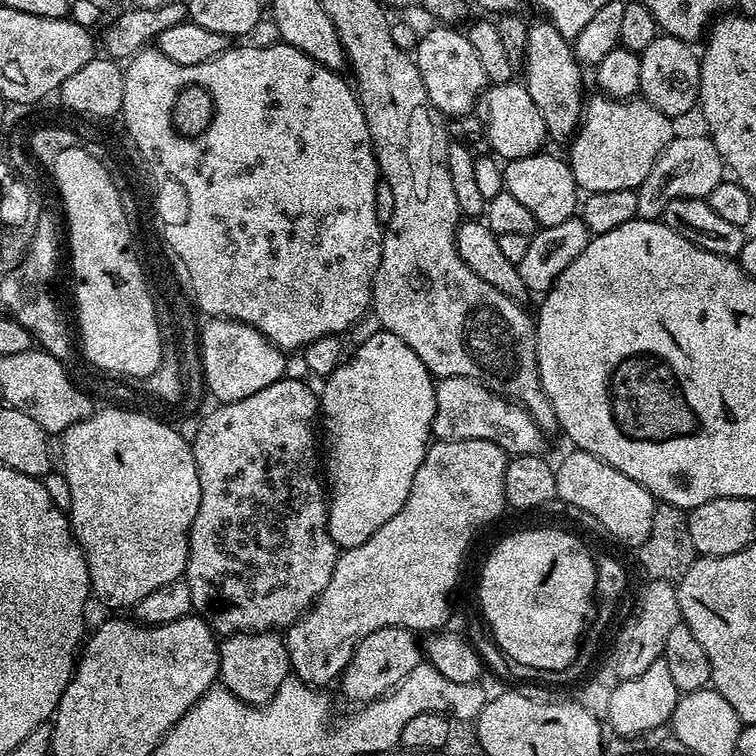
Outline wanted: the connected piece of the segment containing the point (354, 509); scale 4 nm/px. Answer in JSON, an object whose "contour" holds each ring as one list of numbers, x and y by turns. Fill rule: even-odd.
{"contour":[[376,330,376,333,373,336,366,337,357,346,356,353,352,357,350,356,323,381,324,392,319,393,320,411,322,413,322,448,323,451,324,448,328,451,328,476,326,472,326,480,330,485,328,529,330,530,330,538,334,538,336,547,340,550,362,546,362,542,366,542,366,538,370,538,375,532,382,530,382,526,386,526,386,522,390,522,390,518,394,518,394,514,398,514,398,510,402,510,402,506,410,494,414,474,418,474,418,466,422,466,424,456,428,452,430,437,433,435,432,419,435,416,436,384,434,377,426,370,422,358,418,358,418,354,414,354,414,350,410,350,410,346,406,346,406,342,402,342,402,338,383,330]]}

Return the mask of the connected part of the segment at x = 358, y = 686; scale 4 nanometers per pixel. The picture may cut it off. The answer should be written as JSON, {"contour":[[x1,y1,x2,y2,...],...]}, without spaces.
{"contour":[[379,628,366,634,366,638,358,642,350,662,338,677,338,685,344,691,345,698,360,700,356,702,378,700,397,688,404,676,422,662,422,644,416,640,419,640,417,633,410,632,407,628]]}

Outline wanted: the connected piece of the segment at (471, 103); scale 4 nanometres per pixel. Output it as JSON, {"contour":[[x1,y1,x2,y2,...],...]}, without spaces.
{"contour":[[432,26,428,33,417,39,414,59,418,66,418,74,422,74,422,86,426,86,426,94,430,94,430,102,440,115,445,118,466,116,472,108,481,103,486,85,486,70,482,70,482,62,467,35,456,26]]}

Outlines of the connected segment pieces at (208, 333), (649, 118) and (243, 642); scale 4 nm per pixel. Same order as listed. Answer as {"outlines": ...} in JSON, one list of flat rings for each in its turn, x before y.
{"outlines":[[[212,318,208,325,199,329,200,365,204,367,204,387,213,401,229,404,242,398,250,398,250,394,258,394,258,390,270,386,270,382,285,379,285,353,271,344,257,328,243,324,241,320,225,320]],[[596,94,593,100,591,97,585,103,580,127,566,148,566,159,576,179,577,189,584,194,602,190,636,190,646,181,654,162,674,137,672,119,643,98,614,100,603,94]],[[279,631,235,632,233,636,223,637,220,646,219,683,247,704,265,704,274,698,278,686,289,679,292,663,288,657,288,647]]]}

